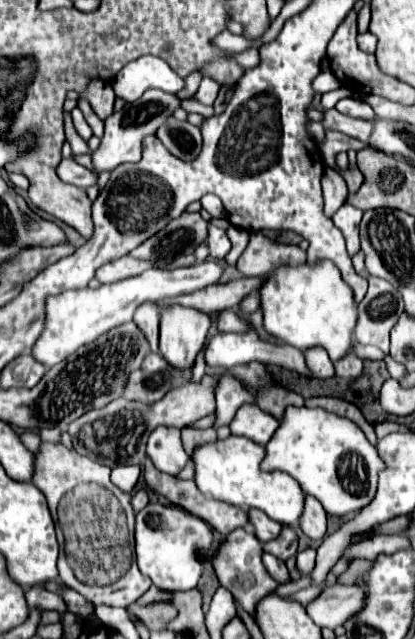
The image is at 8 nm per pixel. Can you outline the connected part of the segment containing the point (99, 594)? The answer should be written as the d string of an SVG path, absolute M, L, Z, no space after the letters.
M58 557L58 573L60 573L60 579L66 585L70 585L80 595L84 595L94 607L98 607L98 605L128 607L142 593L146 593L152 585L150 577L142 575L140 569L128 569L128 573L124 577L120 577L116 583L110 583L110 585L104 585L104 587L84 585L74 577L70 565L66 563L66 557Z

